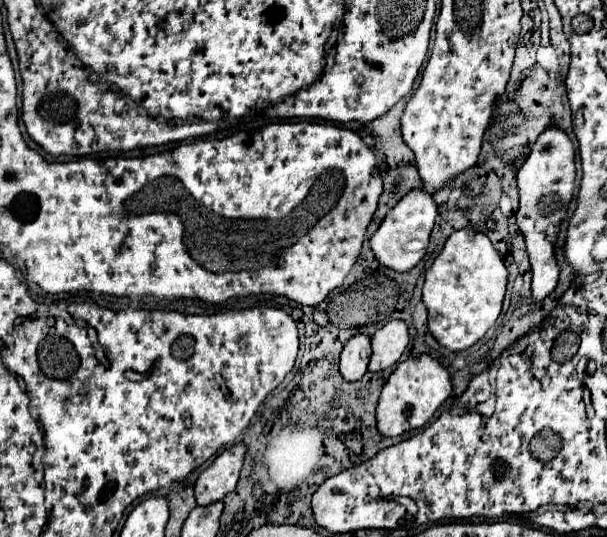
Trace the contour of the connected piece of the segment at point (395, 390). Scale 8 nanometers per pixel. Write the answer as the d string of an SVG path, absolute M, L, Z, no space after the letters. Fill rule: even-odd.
M428 355L420 357L408 357L404 363L398 363L398 367L388 377L386 385L382 387L378 405L376 405L376 427L382 437L398 437L406 431L422 427L436 409L446 401L446 397L452 393L452 383L448 377L448 371Z

